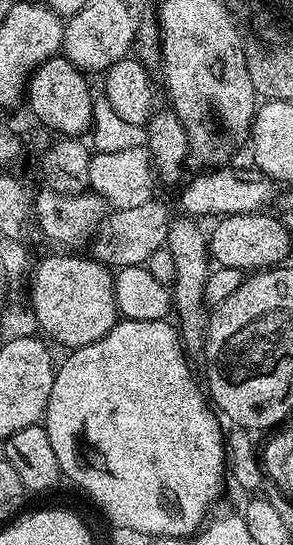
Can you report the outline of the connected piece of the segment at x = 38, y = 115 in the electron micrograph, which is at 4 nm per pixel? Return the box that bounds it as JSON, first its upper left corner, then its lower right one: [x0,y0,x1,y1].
[25,56,95,136]

